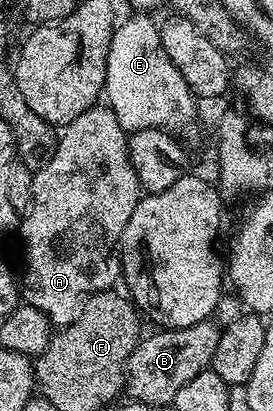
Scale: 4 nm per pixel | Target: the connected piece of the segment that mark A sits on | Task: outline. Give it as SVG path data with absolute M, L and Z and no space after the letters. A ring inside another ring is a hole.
M95 106L87 110L84 114L80 114L80 118L76 118L72 121L71 124L65 125L61 129L58 144L54 147L54 153L52 154L52 158L49 160L48 163L42 165L41 168L37 169L34 172L34 177L32 178L32 198L30 199L30 204L26 208L24 215L21 217L20 220L20 228L22 224L22 252L26 255L26 285L23 283L20 288L20 296L25 303L31 304L32 307L35 307L36 310L42 311L46 316L49 317L51 325L54 326L65 326L71 324L74 321L75 316L78 315L80 311L80 305L85 301L87 296L92 296L96 292L104 292L115 287L114 284L117 282L119 283L120 280L120 260L119 257L116 255L116 249L122 243L122 235L124 234L124 226L128 226L128 218L132 218L132 210L136 210L136 206L138 205L140 199L140 185L138 183L138 179L136 178L136 170L132 166L132 162L130 161L130 141L128 139L128 133L125 128L120 126L120 122L116 118L116 114L114 111L111 110L109 106Z

